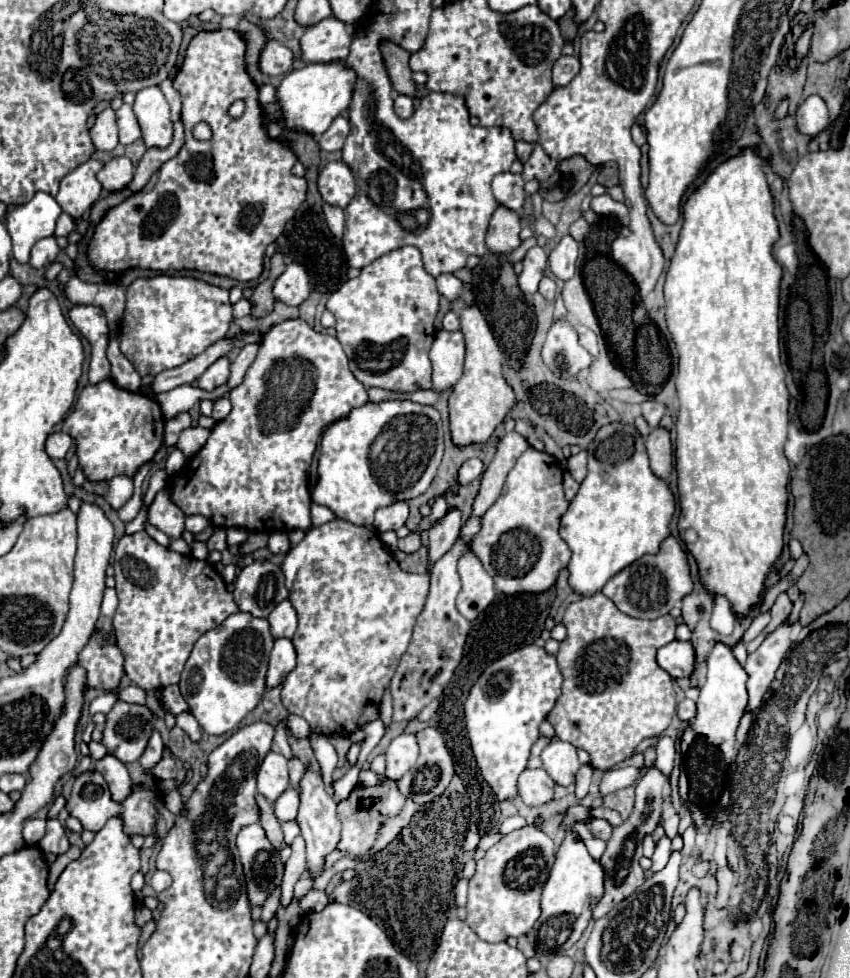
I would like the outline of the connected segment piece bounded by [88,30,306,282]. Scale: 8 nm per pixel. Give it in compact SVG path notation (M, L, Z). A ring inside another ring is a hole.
M236 30L198 32L186 50L184 64L174 78L174 88L182 96L182 122L186 128L186 142L182 150L156 172L144 190L132 194L128 200L106 212L102 222L96 226L88 258L96 268L108 272L108 280L116 280L118 276L114 274L132 266L160 272L182 268L204 270L230 276L238 282L256 280L262 274L266 246L282 234L282 228L306 198L306 180L290 172L298 160L290 142L270 138L266 132L258 86L246 70L244 34ZM234 100L244 100L246 104L246 110L238 120L228 116L228 108ZM198 122L210 124L214 134L212 140L200 142L192 136L192 128Z

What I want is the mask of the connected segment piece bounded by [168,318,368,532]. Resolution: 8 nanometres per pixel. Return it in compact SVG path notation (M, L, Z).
M294 318L276 324L260 342L258 358L248 368L240 386L230 390L232 412L218 422L204 448L184 464L170 480L172 500L184 514L202 514L220 528L246 528L250 532L312 530L308 468L324 426L346 416L354 406L368 402L366 388L348 370L348 356L342 344L326 334L318 334L306 320Z

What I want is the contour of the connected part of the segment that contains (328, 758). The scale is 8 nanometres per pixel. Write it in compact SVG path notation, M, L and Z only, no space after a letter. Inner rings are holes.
M312 734L310 742L312 742L312 748L314 748L314 756L316 756L316 760L322 766L322 778L324 778L325 788L328 790L328 794L332 796L334 794L334 788L332 788L332 784L334 784L332 782L332 770L336 768L336 762L338 762L336 750L328 742L328 738L322 736L322 734Z

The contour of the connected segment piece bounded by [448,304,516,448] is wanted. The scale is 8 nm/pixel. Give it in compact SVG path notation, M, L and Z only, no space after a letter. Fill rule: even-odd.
M470 304L464 308L460 320L460 328L466 338L466 364L462 378L456 382L448 398L448 412L452 442L454 446L464 448L470 444L486 442L516 404L516 396L514 388L502 374L502 350L482 312L474 304Z

